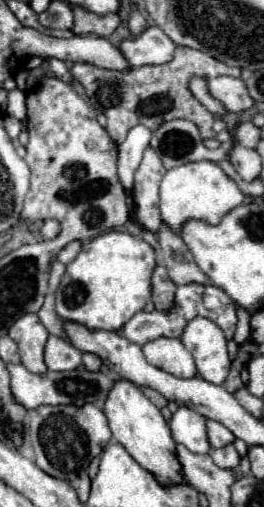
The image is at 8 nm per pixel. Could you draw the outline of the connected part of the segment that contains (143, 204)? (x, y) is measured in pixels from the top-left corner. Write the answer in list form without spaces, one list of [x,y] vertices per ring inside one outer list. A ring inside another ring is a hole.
[[[146,148],[144,160],[136,170],[136,180],[134,180],[134,212],[144,228],[150,232],[158,232],[162,218],[158,210],[158,186],[162,176],[166,174],[166,168],[162,166],[158,154],[152,148]]]

